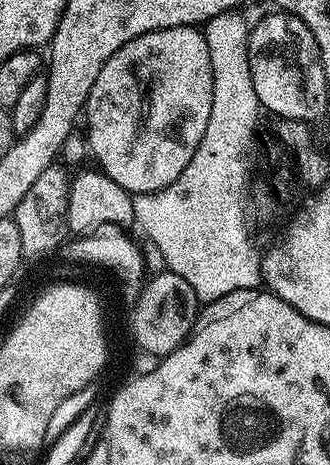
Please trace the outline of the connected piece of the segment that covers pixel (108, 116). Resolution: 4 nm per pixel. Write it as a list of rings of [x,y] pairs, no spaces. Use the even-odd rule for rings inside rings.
[[[192,25],[183,27],[167,27],[159,31],[151,31],[147,35],[139,35],[139,39],[131,39],[107,63],[103,63],[103,71],[99,71],[99,79],[95,79],[95,87],[91,87],[91,95],[87,99],[83,110],[83,125],[89,128],[89,149],[101,172],[106,173],[119,187],[123,187],[128,193],[144,195],[146,193],[157,193],[163,187],[175,183],[179,175],[183,175],[183,167],[191,163],[191,155],[195,155],[195,147],[199,147],[199,139],[203,139],[203,131],[207,131],[207,123],[211,119],[211,95],[213,94],[213,80],[211,79],[211,55],[209,44],[204,32]]]

